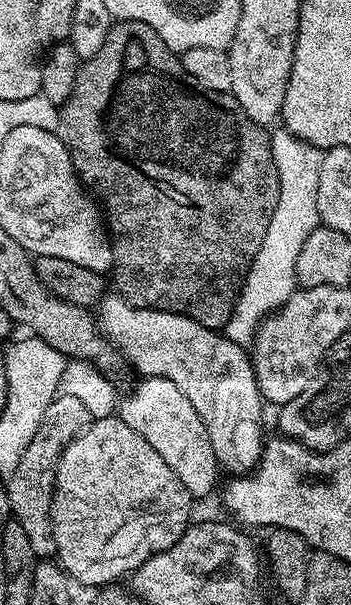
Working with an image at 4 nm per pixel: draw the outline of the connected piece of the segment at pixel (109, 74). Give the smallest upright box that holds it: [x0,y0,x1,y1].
[55,21,279,331]

